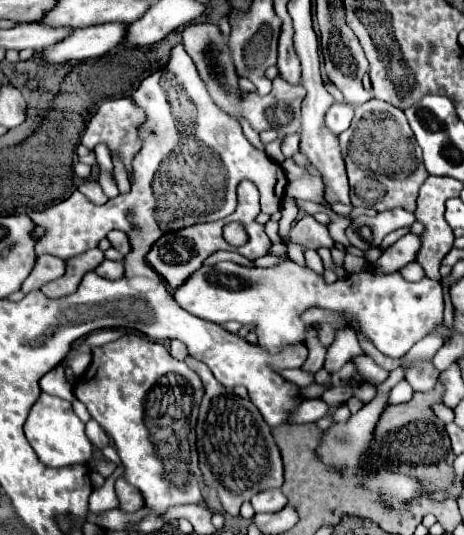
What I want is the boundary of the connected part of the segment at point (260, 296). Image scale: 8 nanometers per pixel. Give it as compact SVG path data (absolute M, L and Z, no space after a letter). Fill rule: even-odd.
M231 261L201 265L189 281L173 291L173 299L191 315L211 323L255 323L259 345L267 349L281 349L285 343L305 341L305 325L299 315L309 307L345 311L349 321L357 317L365 335L383 355L389 357L403 357L419 339L443 321L443 297L439 293L439 283L409 283L399 273L373 275L363 271L349 275L345 281L327 285L321 275L307 267L299 267L293 261L285 261L269 269L247 269Z

